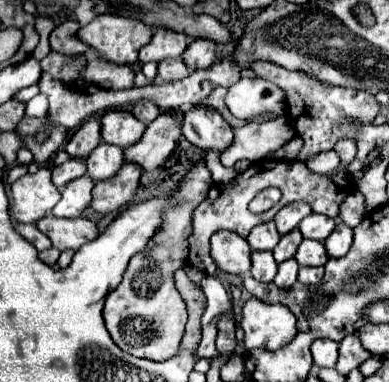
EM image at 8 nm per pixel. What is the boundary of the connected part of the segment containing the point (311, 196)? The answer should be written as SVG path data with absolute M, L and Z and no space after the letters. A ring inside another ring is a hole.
M343 137L335 143L335 151L341 157L341 177L321 177L315 175L313 171L307 169L305 163L293 159L293 161L279 161L279 159L265 159L265 161L257 161L253 163L249 169L245 169L243 173L239 173L239 177L233 183L227 185L213 185L209 191L209 197L205 203L201 203L195 213L193 213L193 233L189 237L189 265L199 267L205 275L215 275L215 267L213 267L213 259L209 255L209 239L213 233L221 231L221 229L229 229L235 231L241 237L247 237L251 233L251 229L259 223L271 221L275 217L275 213L285 207L287 203L293 201L307 201L313 209L313 213L323 213L327 217L337 219L337 209L341 205L341 201L345 199L345 193L349 193L349 189L353 187L351 183L351 175L347 173L347 163L353 161L355 153L357 153L357 141L351 137ZM265 187L279 187L283 197L281 201L269 209L267 213L259 213L253 215L247 205L249 201Z

